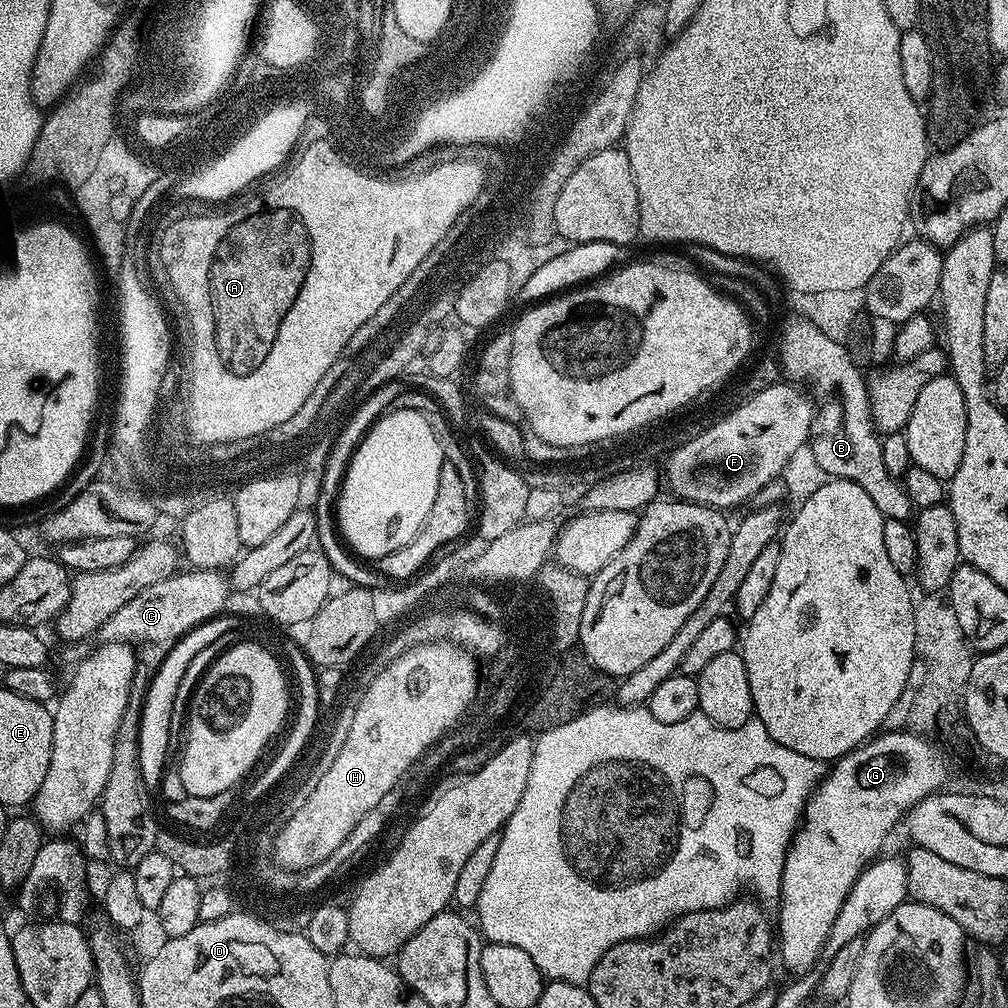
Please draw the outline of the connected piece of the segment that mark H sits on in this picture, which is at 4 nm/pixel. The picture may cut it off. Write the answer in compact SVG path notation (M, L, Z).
M432 644L412 648L381 667L361 694L354 710L354 720L343 733L348 744L335 749L336 757L329 762L328 769L321 776L319 773L309 798L293 812L293 816L277 833L274 843L275 863L281 868L304 873L307 868L324 862L338 846L342 846L354 826L381 802L385 792L388 792L388 784L392 784L392 780L396 780L396 776L408 768L408 760L412 760L412 756L416 756L416 752L420 752L420 748L424 748L424 744L428 744L428 740L432 740L440 728L448 728L448 724L456 720L456 712L460 712L460 708L464 708L464 700L472 696L473 678L472 660Z

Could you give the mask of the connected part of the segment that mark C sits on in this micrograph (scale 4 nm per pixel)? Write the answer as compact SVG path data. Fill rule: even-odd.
M201 568L184 571L177 571L176 575L162 582L154 582L154 586L146 586L142 594L130 598L122 610L117 610L113 616L106 618L98 633L99 639L106 644L113 644L117 640L133 646L167 645L179 640L199 624L219 617L225 611L224 603L228 600L228 592L230 593L229 577L220 570Z

